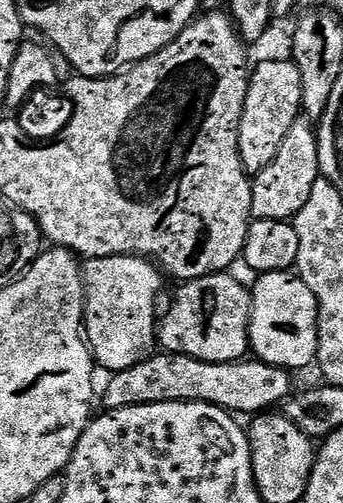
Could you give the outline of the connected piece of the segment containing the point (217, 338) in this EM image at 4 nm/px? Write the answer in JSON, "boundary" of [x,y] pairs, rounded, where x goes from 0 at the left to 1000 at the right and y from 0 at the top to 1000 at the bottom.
{"boundary":[[[627,545],[545,557],[507,588],[496,614],[466,636],[458,682],[487,700],[548,704],[595,720],[703,716],[732,698],[726,571],[682,557],[671,545]]]}

